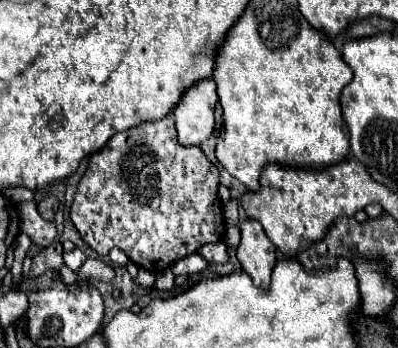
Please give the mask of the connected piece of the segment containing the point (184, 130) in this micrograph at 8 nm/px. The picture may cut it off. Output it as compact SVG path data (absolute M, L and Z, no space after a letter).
M201 79L185 89L179 103L173 107L173 119L181 145L199 145L213 133L215 105L217 93L213 79Z

